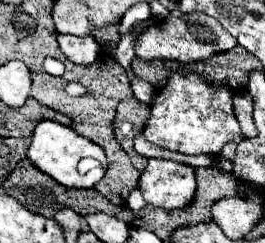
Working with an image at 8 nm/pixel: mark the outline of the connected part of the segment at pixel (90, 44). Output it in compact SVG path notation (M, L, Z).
M57 34L57 42L63 54L81 66L89 66L101 54L101 44L93 36L71 36L71 34Z

